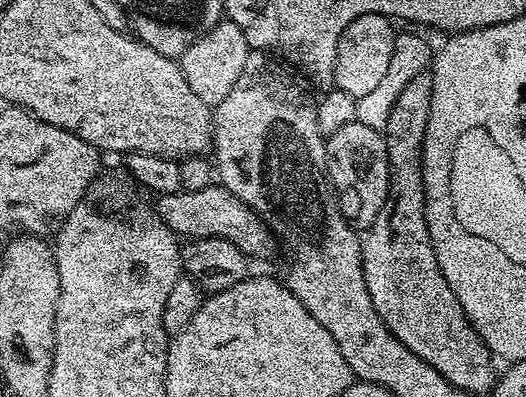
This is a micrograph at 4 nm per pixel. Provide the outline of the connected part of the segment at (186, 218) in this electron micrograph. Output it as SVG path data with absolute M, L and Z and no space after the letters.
M212 184L201 191L182 190L179 194L162 194L156 199L160 221L174 234L185 240L222 238L239 248L250 259L265 258L273 250L273 238L261 223L256 209L235 196L220 184Z

